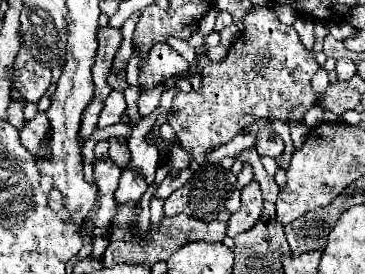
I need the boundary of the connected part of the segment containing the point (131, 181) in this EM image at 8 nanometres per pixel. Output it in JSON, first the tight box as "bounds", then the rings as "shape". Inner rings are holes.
{"bounds":[116,168,148,204],"shape":[[[126,168],[126,170],[122,172],[120,186],[118,186],[118,190],[116,190],[116,202],[118,202],[118,204],[136,202],[136,200],[140,200],[140,196],[146,192],[146,188],[148,188],[146,178],[144,178],[138,170]]]}

